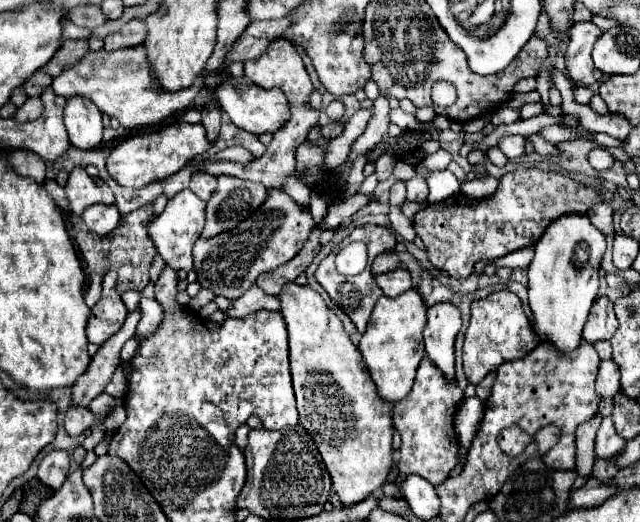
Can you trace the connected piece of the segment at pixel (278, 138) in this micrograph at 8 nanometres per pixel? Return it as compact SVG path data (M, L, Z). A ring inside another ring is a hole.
M277 38L275 42L271 42L271 46L267 46L267 50L255 58L255 60L249 60L245 62L245 76L255 82L257 86L265 88L265 90L271 90L271 88L279 88L287 102L289 102L289 114L291 118L281 126L281 130L277 130L273 134L273 140L265 152L265 156L257 158L255 162L249 162L249 164L235 164L235 162L215 162L215 164L209 164L201 170L213 174L213 176L219 176L219 174L231 174L231 176L237 176L237 178L247 178L247 180L253 180L253 182L261 182L267 190L273 190L273 188L281 188L283 180L291 174L295 174L295 150L299 144L303 144L307 140L307 134L309 130L317 124L319 120L319 114L321 114L321 108L311 108L309 104L309 96L313 92L313 82L305 70L305 64L301 62L301 56L295 48L293 42L285 40L285 38Z

